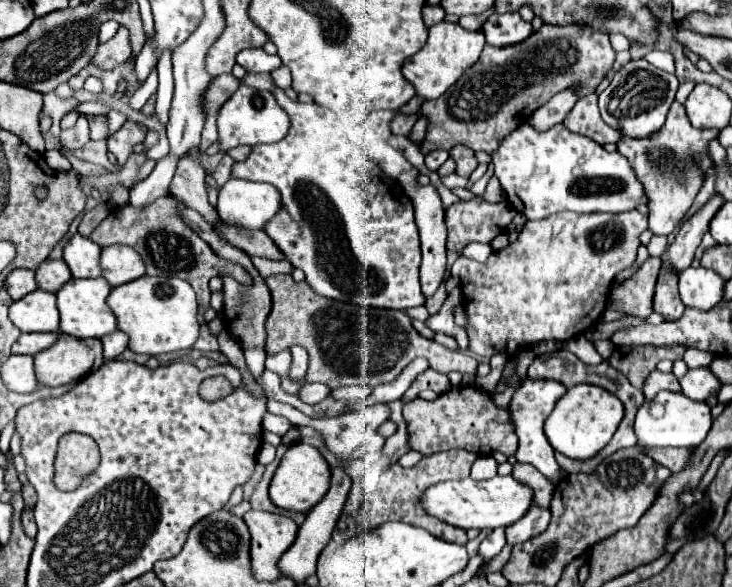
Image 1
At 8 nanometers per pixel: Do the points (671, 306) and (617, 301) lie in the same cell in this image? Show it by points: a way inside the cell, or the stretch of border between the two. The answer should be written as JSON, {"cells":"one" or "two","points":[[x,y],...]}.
{"cells":"two","points":[[654,311],[653,298],[655,295],[658,277],[662,275]]}

